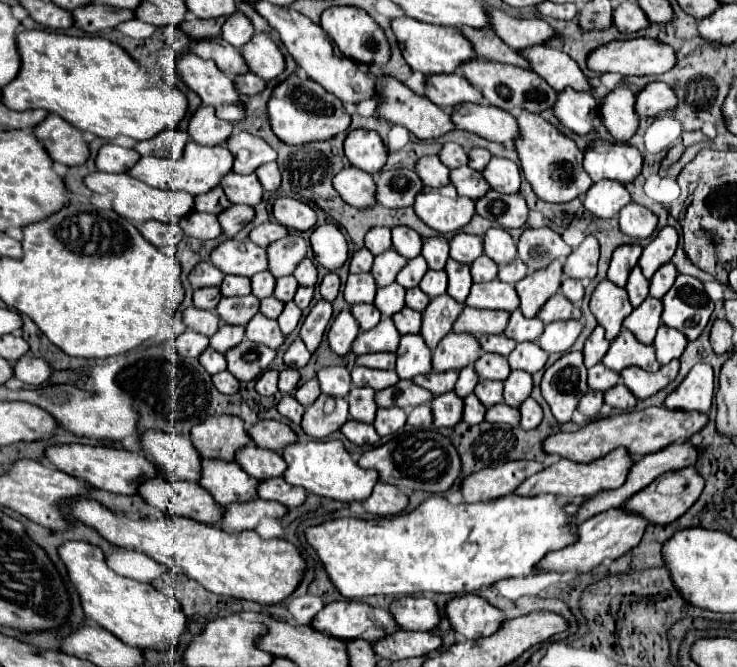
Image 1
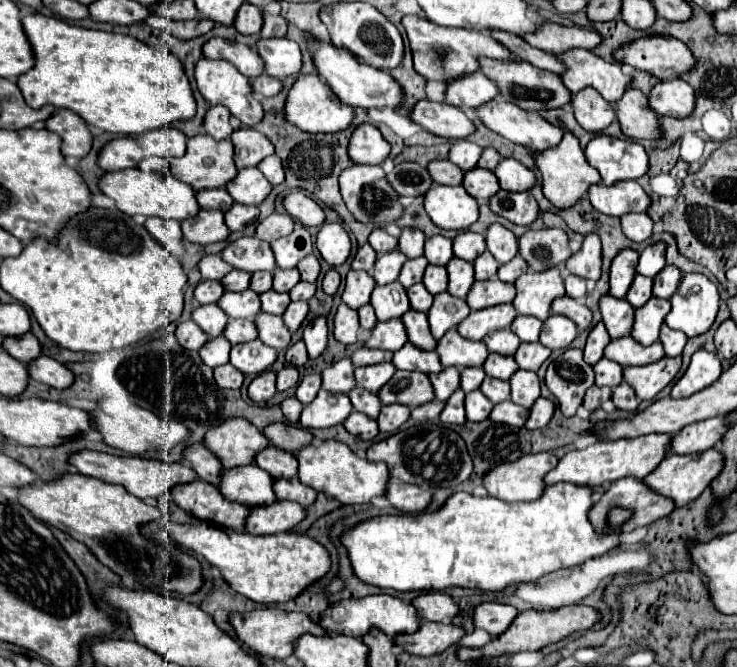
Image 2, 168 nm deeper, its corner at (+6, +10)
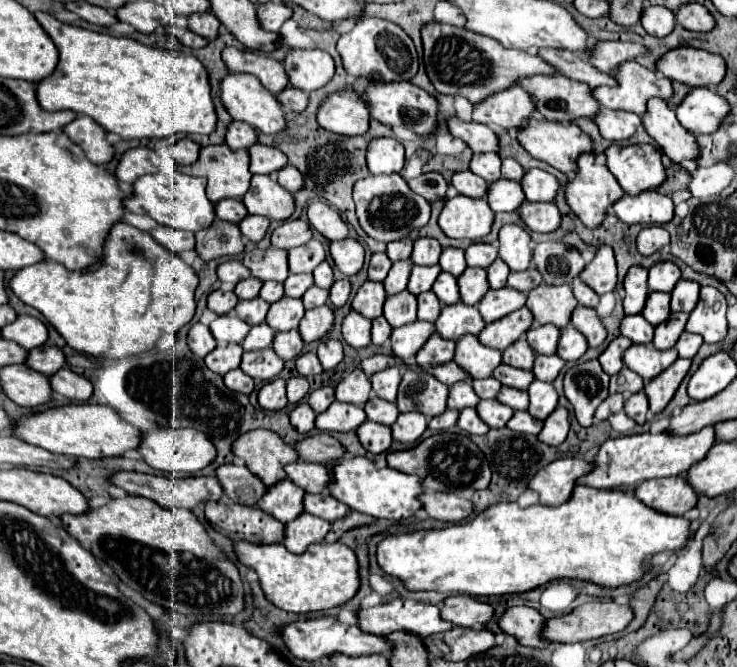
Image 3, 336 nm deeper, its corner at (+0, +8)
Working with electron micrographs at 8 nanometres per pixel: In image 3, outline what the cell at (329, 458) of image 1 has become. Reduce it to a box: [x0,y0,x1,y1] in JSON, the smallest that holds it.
[327,457,423,521]

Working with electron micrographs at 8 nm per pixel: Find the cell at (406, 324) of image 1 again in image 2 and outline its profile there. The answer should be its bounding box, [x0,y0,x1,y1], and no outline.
[403,311,437,351]

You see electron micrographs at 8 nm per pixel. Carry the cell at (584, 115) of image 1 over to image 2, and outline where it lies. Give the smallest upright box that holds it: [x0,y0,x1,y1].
[571,89,617,133]

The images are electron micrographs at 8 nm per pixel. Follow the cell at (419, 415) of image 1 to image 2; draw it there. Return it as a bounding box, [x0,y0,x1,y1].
[411,401,443,421]

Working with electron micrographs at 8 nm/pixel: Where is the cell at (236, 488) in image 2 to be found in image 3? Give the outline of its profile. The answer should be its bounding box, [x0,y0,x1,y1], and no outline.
[257,479,303,523]

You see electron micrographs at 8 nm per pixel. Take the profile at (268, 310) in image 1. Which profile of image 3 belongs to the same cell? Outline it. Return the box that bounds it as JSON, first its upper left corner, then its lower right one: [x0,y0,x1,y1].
[267,297,305,331]

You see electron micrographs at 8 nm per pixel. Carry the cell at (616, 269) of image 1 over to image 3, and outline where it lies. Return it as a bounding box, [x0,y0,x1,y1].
[623,267,649,315]

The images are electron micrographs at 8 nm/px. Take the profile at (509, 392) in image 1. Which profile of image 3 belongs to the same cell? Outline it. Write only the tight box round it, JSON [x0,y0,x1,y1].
[529,381,557,419]

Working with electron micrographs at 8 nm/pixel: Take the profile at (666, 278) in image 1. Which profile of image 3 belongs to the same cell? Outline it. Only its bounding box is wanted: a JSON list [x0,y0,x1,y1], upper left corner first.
[671,279,699,311]

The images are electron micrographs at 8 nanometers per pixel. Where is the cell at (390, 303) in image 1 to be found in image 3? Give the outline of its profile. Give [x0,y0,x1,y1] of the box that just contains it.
[383,289,417,327]

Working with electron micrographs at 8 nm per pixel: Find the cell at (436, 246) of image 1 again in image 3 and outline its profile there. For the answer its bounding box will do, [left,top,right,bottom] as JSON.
[439,247,467,277]

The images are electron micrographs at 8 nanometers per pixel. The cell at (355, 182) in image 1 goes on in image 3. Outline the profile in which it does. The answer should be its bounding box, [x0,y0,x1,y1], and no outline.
[353,175,431,243]

